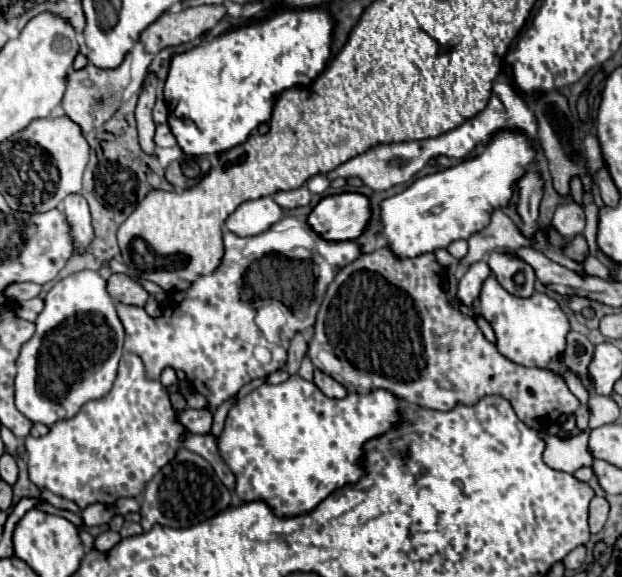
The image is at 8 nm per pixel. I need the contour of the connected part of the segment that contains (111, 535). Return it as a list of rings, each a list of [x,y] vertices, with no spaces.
[[[106,531],[106,533],[100,533],[94,541],[94,549],[98,551],[110,551],[116,543],[120,541],[120,535],[114,533],[114,531]]]

